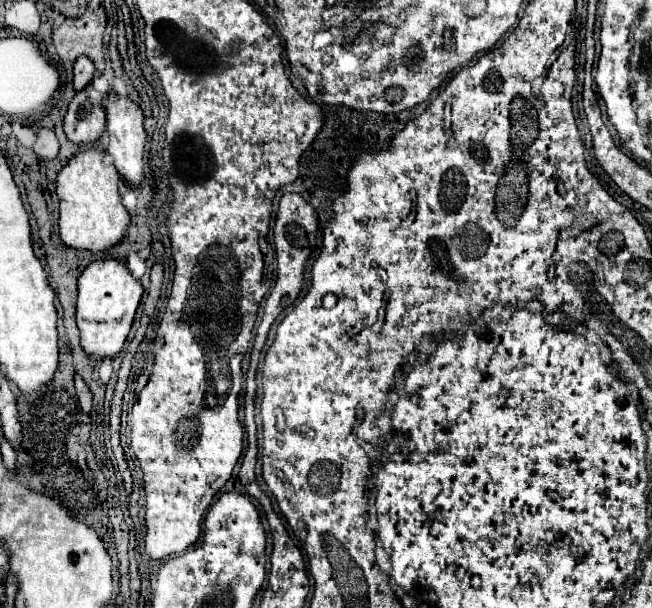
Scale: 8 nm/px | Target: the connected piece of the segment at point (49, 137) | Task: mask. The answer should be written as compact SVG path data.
M41 127L37 131L37 141L33 145L35 153L45 159L45 161L51 161L57 157L59 153L59 143L57 143L57 137L55 137L55 131L53 129L47 129L47 127Z

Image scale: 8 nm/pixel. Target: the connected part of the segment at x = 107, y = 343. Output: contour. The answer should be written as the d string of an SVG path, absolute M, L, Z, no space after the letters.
M103 259L91 263L77 281L77 327L81 333L81 347L87 355L99 359L113 359L119 355L127 333L131 329L135 311L139 307L143 287L129 273L127 265L117 259Z

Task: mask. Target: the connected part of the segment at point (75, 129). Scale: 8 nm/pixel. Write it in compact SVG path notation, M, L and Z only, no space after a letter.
M91 85L75 93L63 117L63 129L69 141L95 143L103 135L105 111L101 101L103 93L95 91Z

